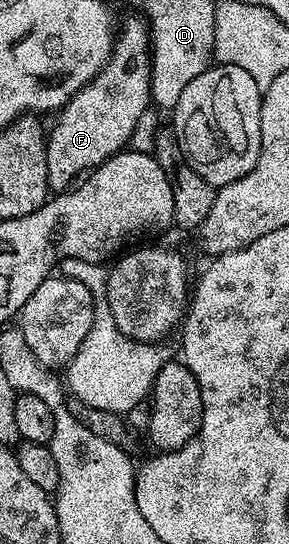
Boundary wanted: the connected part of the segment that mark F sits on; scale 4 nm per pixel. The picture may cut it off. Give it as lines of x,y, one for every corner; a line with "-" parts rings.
143,18
128,19
121,27
119,24
112,56
106,65
67,105
60,108
55,116
56,128
47,132
46,177
49,192
69,190
85,173
102,166
109,157
131,144
142,113
149,111
152,103
151,76
152,44
148,24

